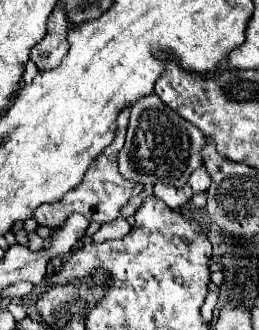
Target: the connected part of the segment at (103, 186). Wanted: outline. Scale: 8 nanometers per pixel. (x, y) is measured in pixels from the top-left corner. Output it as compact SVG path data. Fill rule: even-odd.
M105 148L105 152L101 152L101 156L97 156L97 160L93 160L91 168L85 172L83 176L83 182L77 184L69 194L65 194L61 198L61 202L51 202L51 204L41 204L35 212L33 212L33 220L39 224L39 226L47 226L51 230L59 228L69 214L73 212L79 212L83 214L89 222L111 222L115 218L119 218L119 212L121 208L127 204L129 198L137 196L141 190L143 190L143 184L133 184L131 180L123 178L119 174L119 168L117 168L117 152L119 148Z

